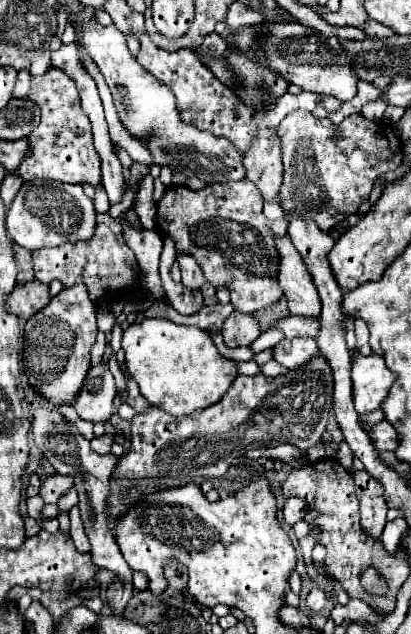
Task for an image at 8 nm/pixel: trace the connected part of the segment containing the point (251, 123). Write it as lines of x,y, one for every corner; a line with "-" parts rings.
147,33
141,35
139,43
141,43
141,51
137,55
137,63
141,67
145,67
157,81
167,85
175,93
181,121
195,125
201,131
211,131
213,135
227,137
229,141
233,141
233,145
237,145
237,149
241,149
241,153
245,153
245,149
249,147
249,141
253,141
253,137
257,135
257,129
261,129
261,125
277,127
279,121
295,109
313,111
315,107
323,107
323,109
327,109
327,113
333,113
343,105
341,99
327,97
327,95
317,95
317,93
307,93
307,91
301,91
299,95
287,93
285,97
281,97
281,101
277,101
275,111
261,117
261,113
253,113
247,105
243,105
243,101
227,85
223,85
209,71
209,67
205,63
199,61
197,53
193,53
189,49
179,49
177,53
163,51
157,45
153,45
153,41
149,39

